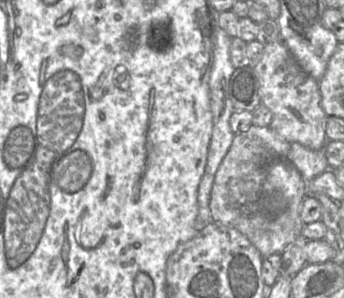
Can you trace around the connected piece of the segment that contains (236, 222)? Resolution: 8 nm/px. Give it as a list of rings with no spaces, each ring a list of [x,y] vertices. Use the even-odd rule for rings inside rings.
[[[252,125],[236,134],[222,160],[213,181],[209,207],[212,223],[232,227],[245,235],[262,257],[281,254],[292,244],[301,241],[304,223],[301,217],[291,218],[291,212],[271,214],[265,210],[265,177],[267,166],[275,160],[287,159],[291,143],[280,137],[270,126]]]

